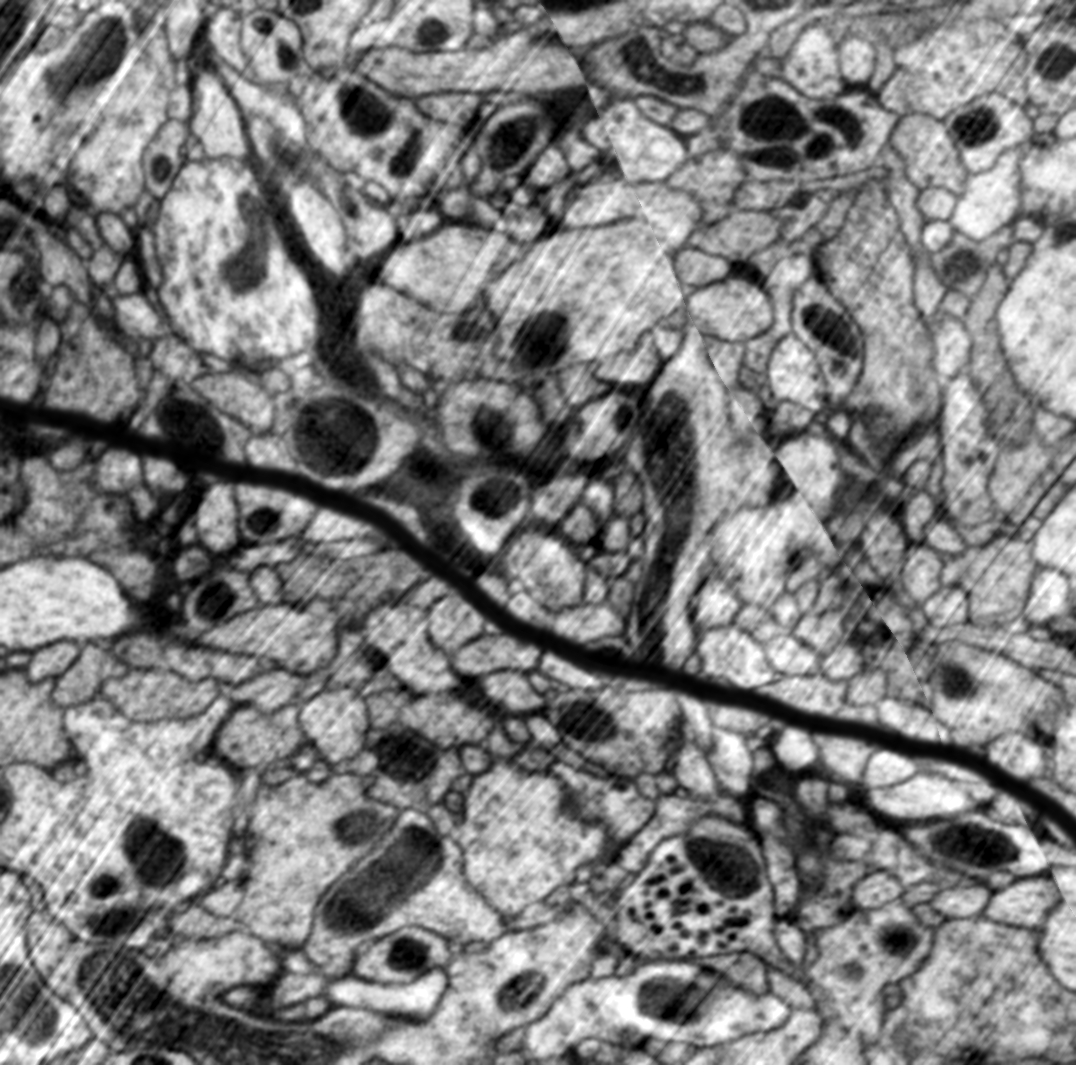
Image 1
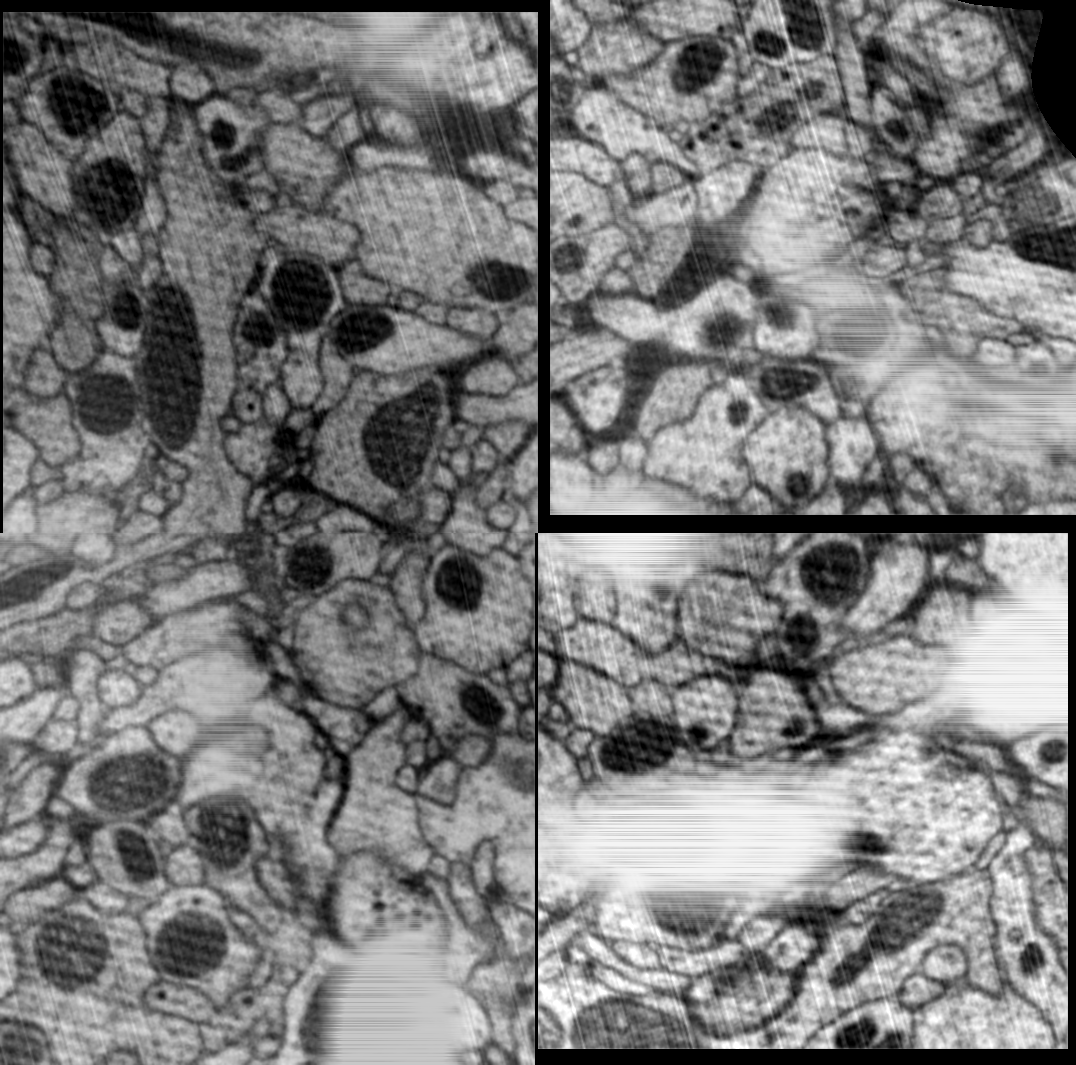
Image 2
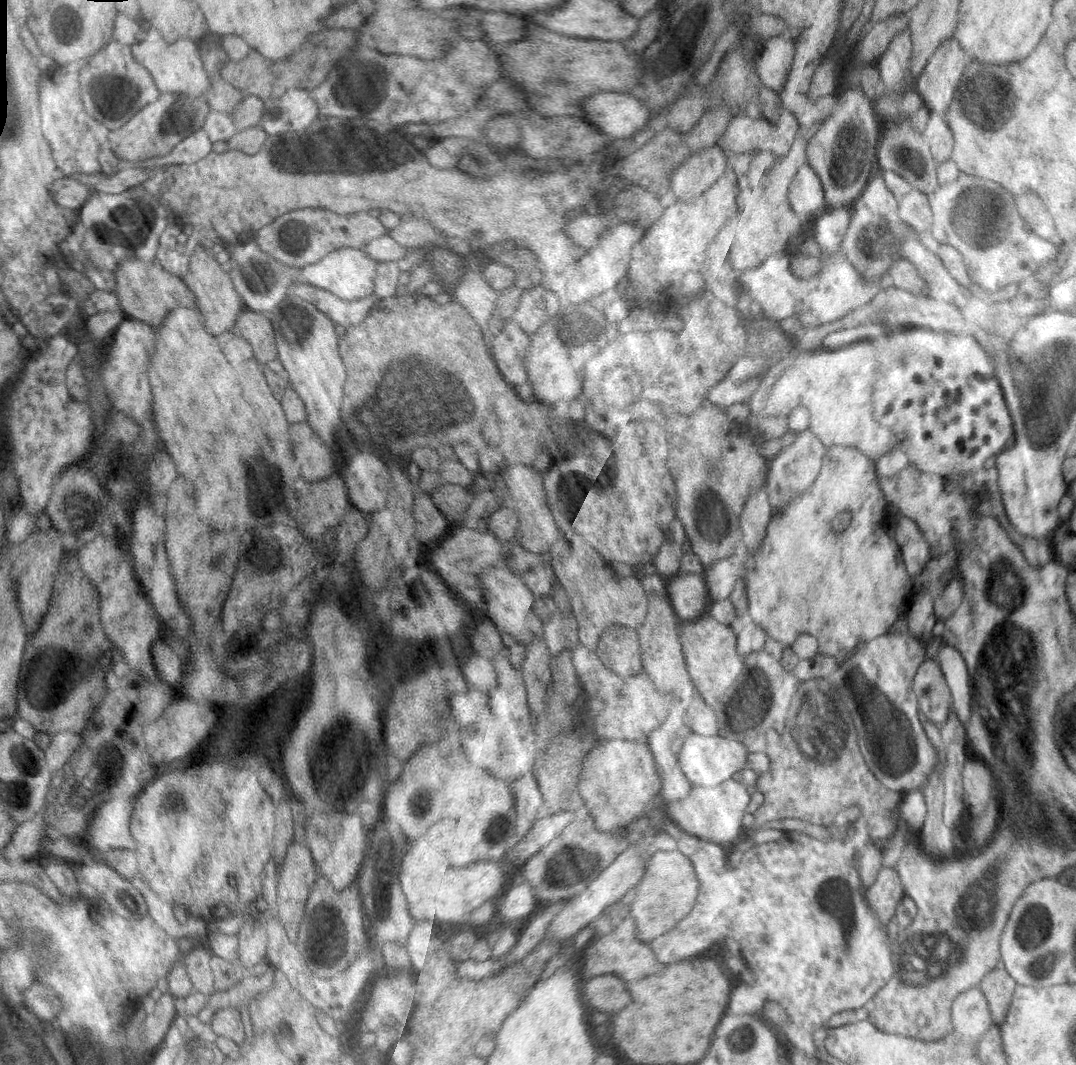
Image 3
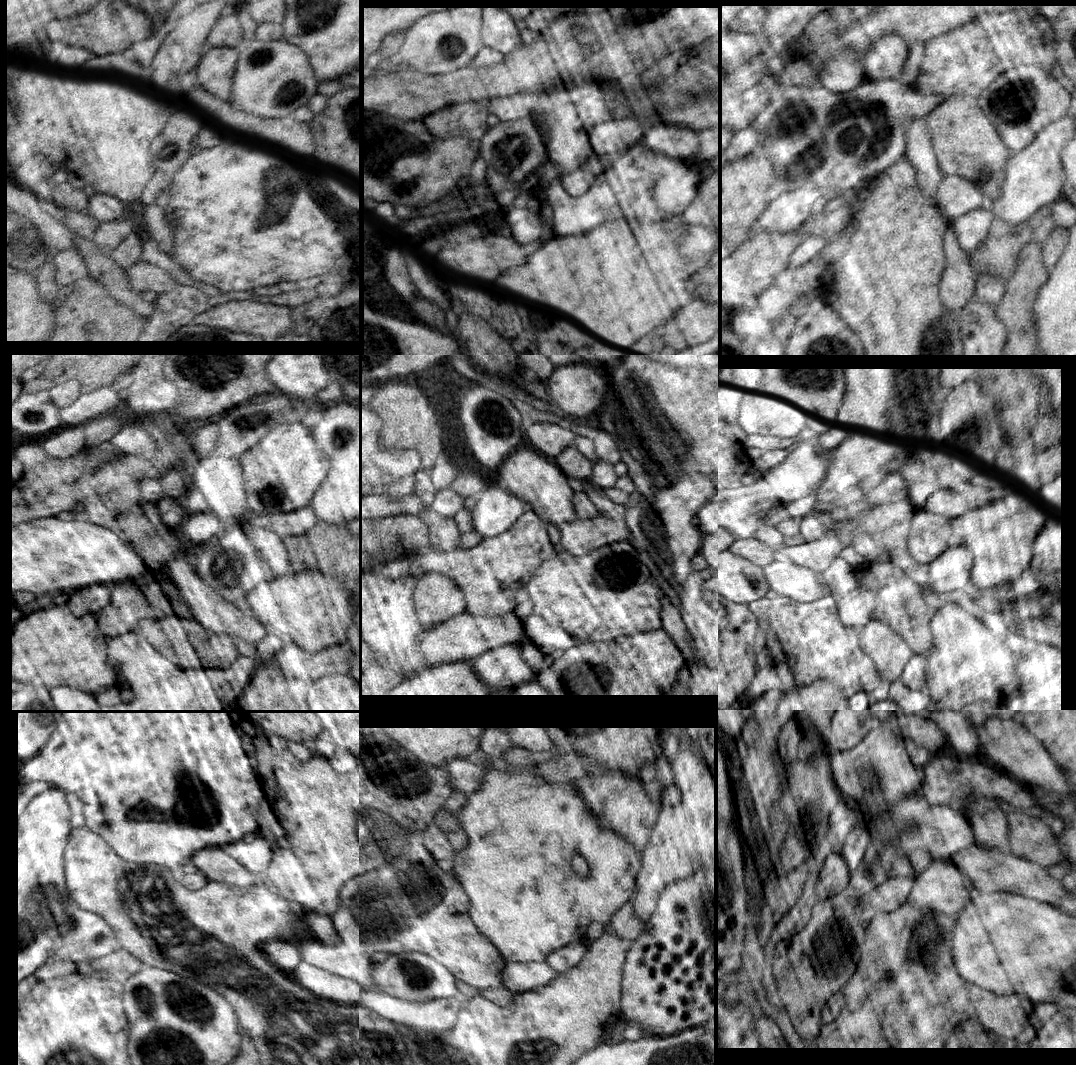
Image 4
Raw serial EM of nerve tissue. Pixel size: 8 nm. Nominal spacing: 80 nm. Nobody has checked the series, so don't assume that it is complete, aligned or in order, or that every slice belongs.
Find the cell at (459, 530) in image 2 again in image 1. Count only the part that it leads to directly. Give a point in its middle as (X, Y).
(573, 627)

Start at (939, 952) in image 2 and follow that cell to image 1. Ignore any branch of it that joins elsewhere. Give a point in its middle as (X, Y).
(0, 1013)

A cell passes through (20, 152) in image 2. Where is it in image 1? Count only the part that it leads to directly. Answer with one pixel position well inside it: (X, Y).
(991, 199)

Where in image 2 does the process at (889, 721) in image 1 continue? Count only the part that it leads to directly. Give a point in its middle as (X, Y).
(118, 622)

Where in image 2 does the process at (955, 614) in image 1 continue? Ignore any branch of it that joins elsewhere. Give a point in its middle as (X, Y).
(91, 544)

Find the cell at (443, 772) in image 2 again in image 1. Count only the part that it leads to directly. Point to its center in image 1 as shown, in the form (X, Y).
(613, 800)

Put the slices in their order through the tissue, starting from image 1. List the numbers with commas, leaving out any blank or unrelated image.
1, 4, 3, 2

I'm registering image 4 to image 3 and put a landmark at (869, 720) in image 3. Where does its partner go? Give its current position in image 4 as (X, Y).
(385, 897)

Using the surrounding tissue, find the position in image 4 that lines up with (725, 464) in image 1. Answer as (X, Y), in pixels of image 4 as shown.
(694, 438)

